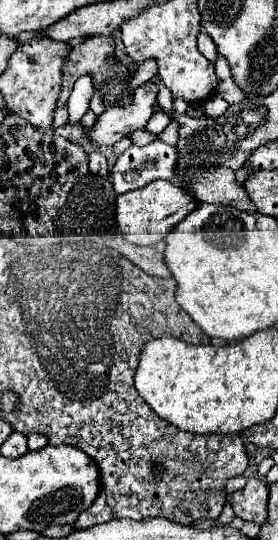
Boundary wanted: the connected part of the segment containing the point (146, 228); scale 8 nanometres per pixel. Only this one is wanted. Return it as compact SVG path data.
M150 182L150 186L144 186L142 190L132 190L116 198L116 224L124 240L138 246L148 246L164 240L164 236L172 232L174 226L184 220L196 206L196 200L174 182Z

